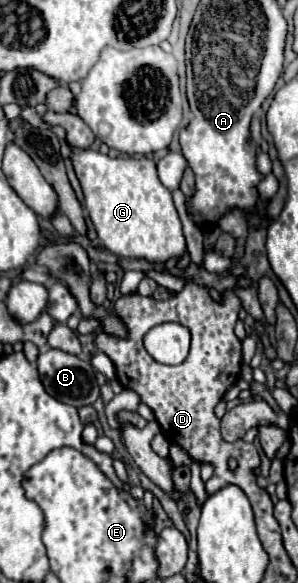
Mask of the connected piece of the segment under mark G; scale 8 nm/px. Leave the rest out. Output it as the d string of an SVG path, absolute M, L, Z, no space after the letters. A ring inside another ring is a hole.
M60 140L60 145L62 157L74 162L84 192L84 206L102 246L124 258L146 258L152 262L166 262L186 252L172 192L158 180L152 158L112 158L90 148L75 153L65 140Z

